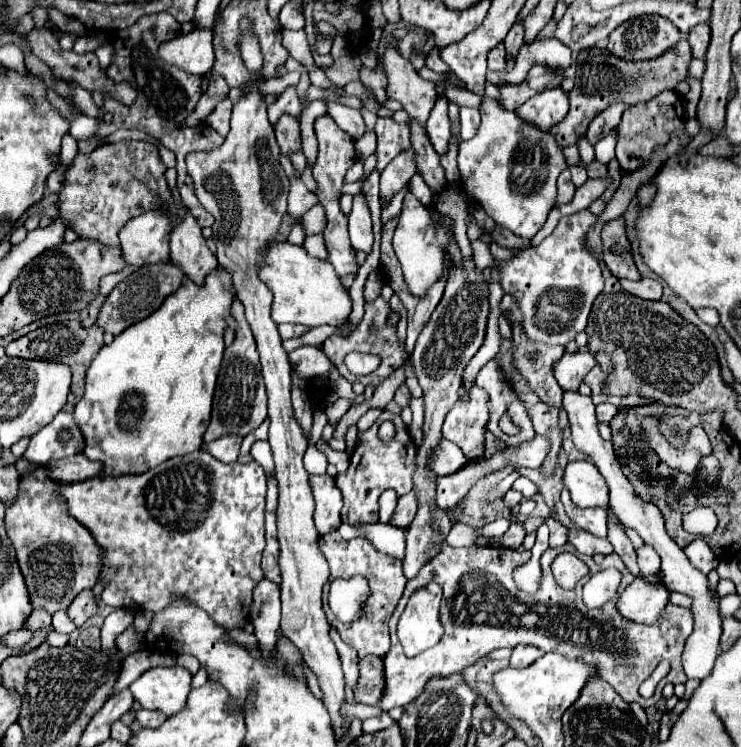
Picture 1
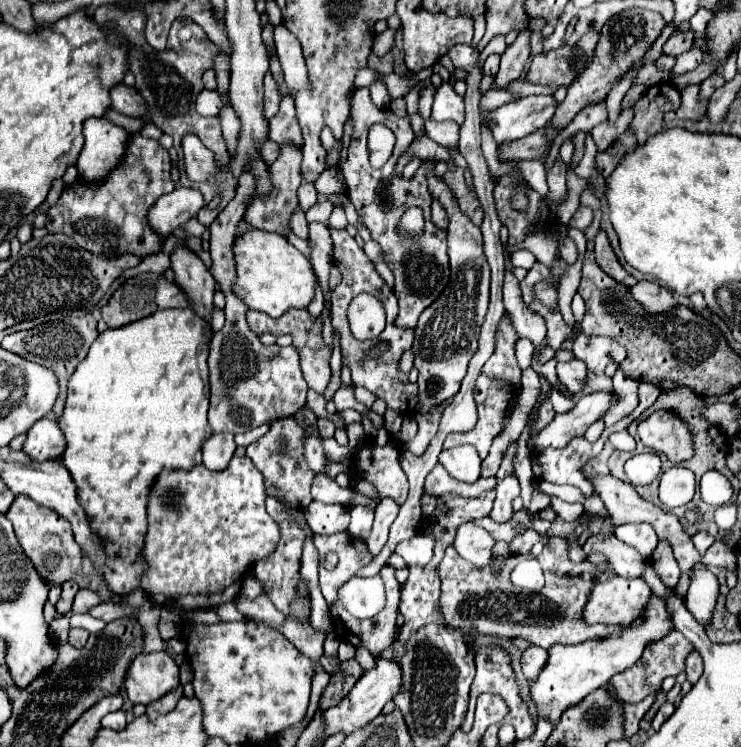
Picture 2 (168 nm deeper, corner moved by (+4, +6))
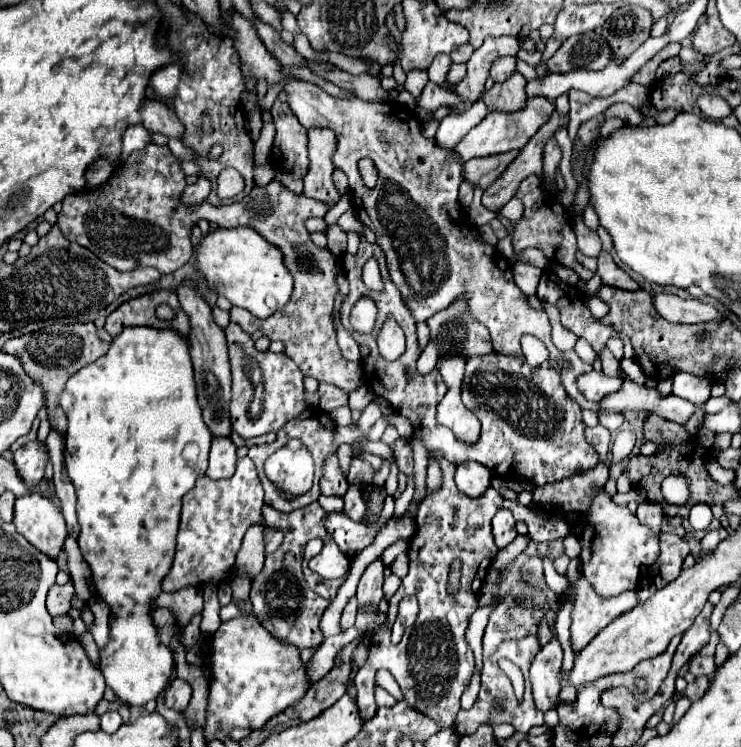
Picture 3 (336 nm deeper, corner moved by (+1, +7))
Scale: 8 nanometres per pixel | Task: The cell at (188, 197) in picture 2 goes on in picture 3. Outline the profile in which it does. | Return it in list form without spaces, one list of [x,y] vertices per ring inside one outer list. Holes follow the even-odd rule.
[[[198,177],[198,181],[194,185],[188,185],[184,189],[184,203],[192,205],[192,203],[202,203],[210,193],[210,181],[206,177]]]

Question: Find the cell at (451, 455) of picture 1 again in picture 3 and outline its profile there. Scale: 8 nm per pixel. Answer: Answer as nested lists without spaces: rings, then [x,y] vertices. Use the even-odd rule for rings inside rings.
[[[462,463],[456,467],[456,487],[468,497],[480,497],[490,487],[492,471],[480,463]]]

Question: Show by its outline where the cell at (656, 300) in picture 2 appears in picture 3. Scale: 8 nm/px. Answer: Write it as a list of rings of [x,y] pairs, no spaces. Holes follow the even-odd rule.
[[[656,295],[654,307],[658,315],[662,315],[666,321],[672,323],[704,323],[704,321],[724,321],[724,315],[706,303],[700,303],[698,299],[680,299],[676,295]]]

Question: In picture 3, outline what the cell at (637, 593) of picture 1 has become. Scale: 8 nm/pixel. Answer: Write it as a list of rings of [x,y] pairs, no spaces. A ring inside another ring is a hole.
[[[586,579],[576,581],[576,603],[572,609],[572,627],[570,627],[570,643],[572,651],[580,651],[580,647],[586,647],[592,637],[596,637],[596,631],[602,631],[612,619],[616,619],[620,613],[632,609],[638,605],[636,591],[626,591],[622,595],[604,599],[596,595],[596,591],[590,587]]]

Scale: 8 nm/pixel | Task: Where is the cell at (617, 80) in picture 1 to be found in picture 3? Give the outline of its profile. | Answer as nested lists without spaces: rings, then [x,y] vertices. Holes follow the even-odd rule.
[[[510,151],[504,155],[492,155],[486,159],[470,159],[462,167],[462,177],[464,177],[464,181],[472,183],[474,187],[486,189],[494,183],[494,179],[500,177],[500,173],[504,173],[504,169],[512,163],[512,159],[516,155],[518,155],[518,151]]]

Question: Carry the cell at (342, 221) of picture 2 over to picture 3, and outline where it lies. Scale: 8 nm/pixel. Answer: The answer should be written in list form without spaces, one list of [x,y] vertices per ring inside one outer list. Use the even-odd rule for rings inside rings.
[[[338,225],[328,227],[326,235],[328,235],[328,249],[330,249],[332,253],[340,255],[340,253],[346,251],[346,233],[344,233]]]

